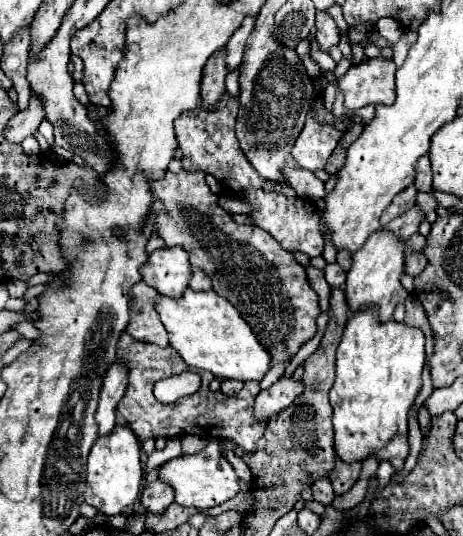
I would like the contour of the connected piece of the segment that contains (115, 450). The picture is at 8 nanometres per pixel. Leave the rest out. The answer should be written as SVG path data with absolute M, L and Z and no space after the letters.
M116 426L106 438L98 438L88 456L86 490L84 500L92 504L98 512L106 516L122 514L124 508L132 506L142 488L142 464L140 464L140 444L128 426Z

